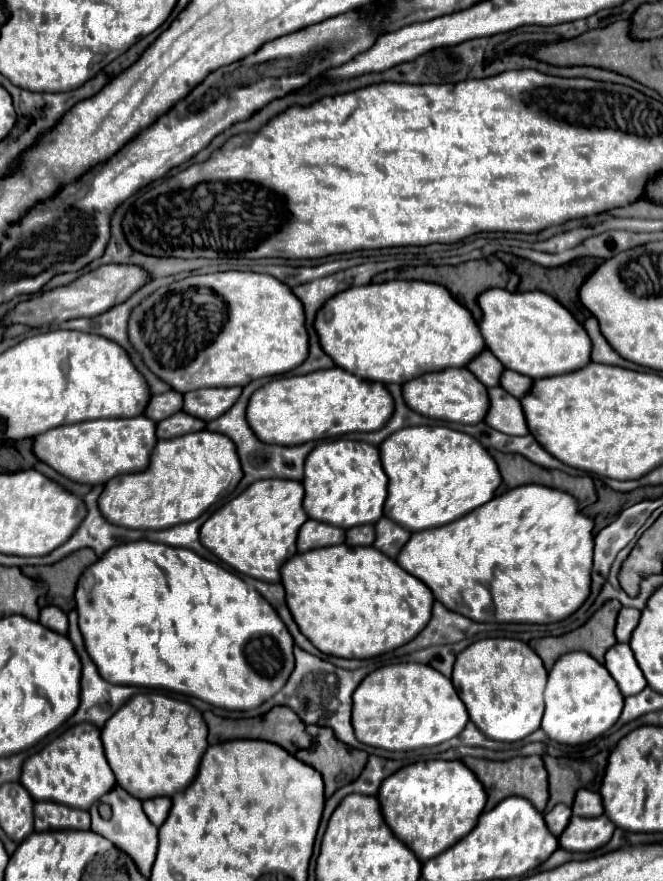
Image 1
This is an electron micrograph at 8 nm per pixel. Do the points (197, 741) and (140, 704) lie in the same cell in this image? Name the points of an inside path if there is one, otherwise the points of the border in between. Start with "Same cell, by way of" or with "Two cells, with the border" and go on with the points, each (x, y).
Same cell, by way of (196, 723), (186, 708), (147, 697)

